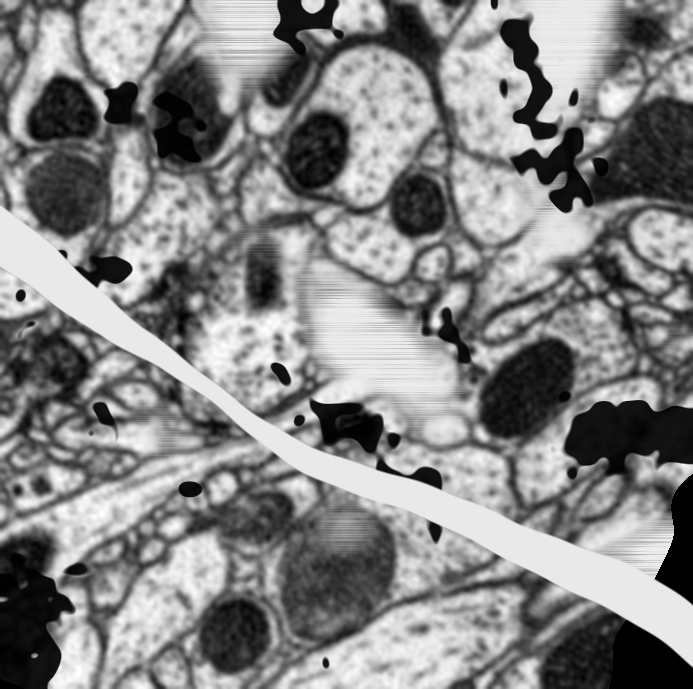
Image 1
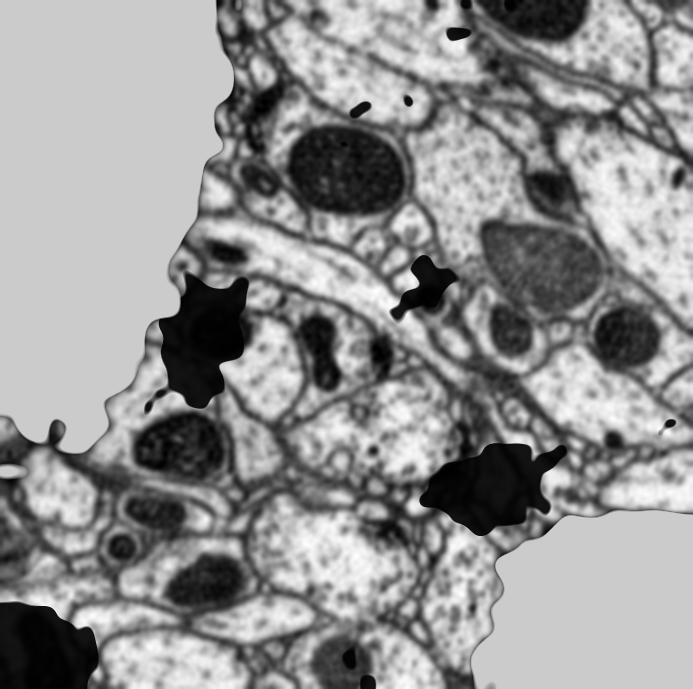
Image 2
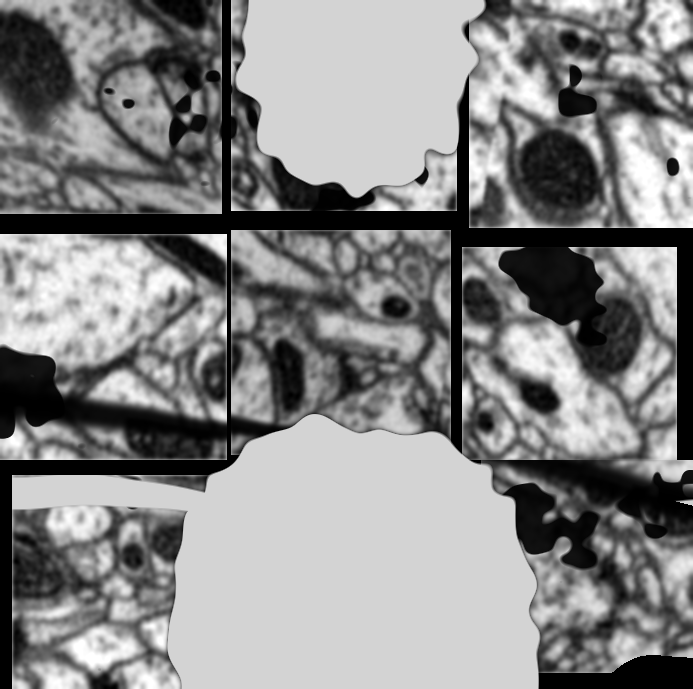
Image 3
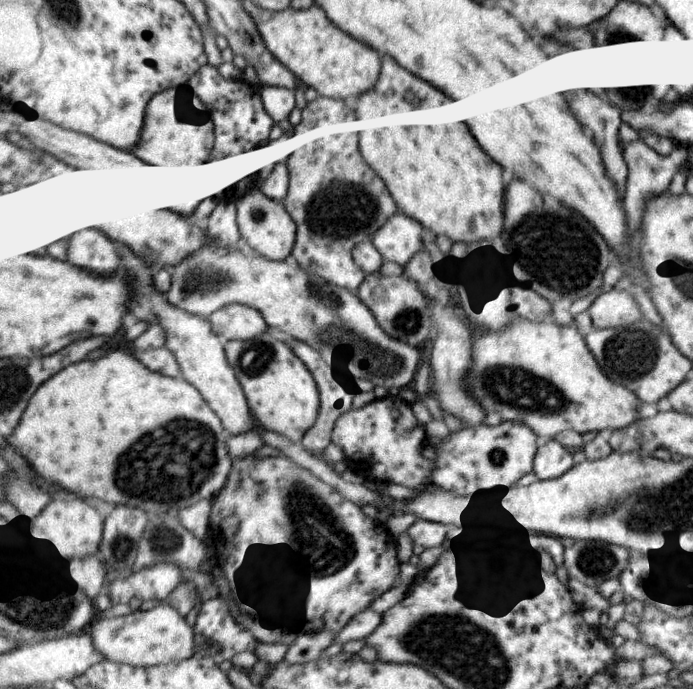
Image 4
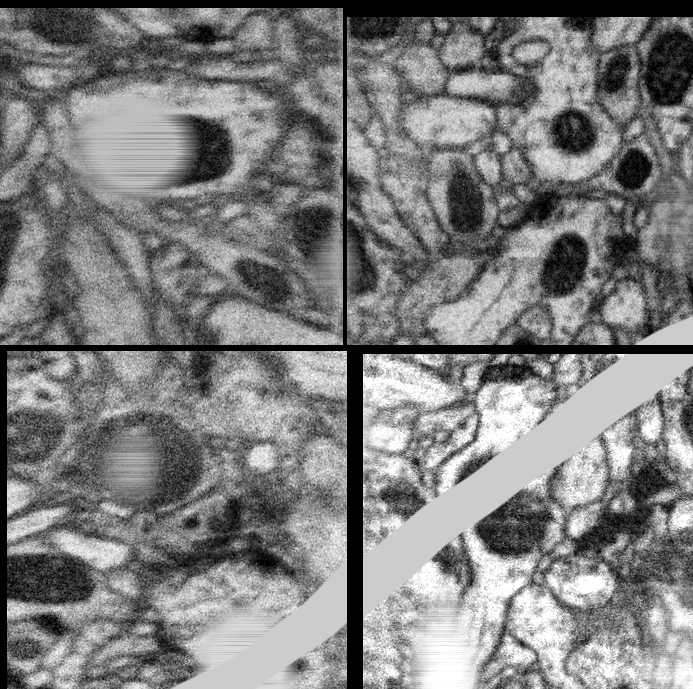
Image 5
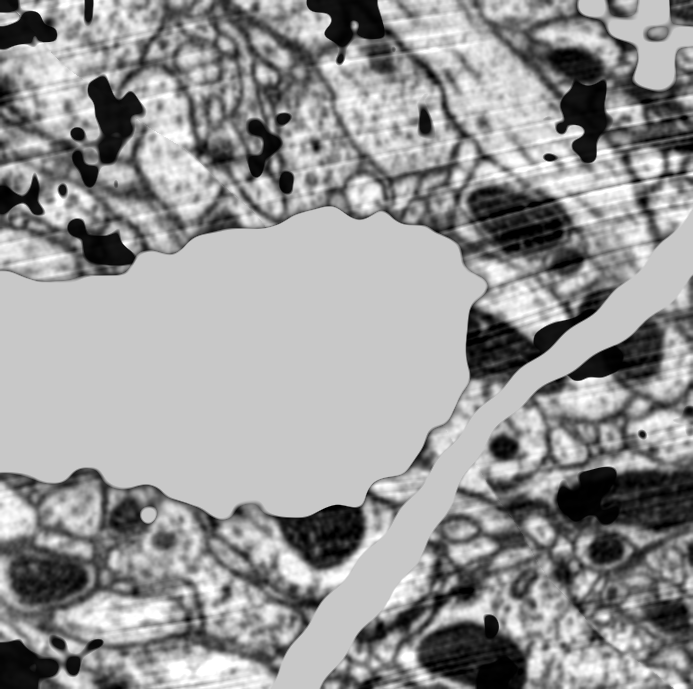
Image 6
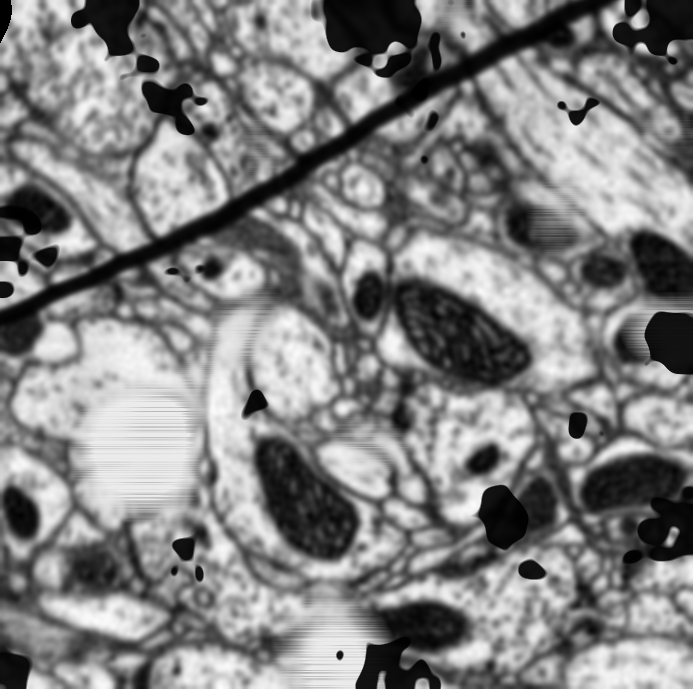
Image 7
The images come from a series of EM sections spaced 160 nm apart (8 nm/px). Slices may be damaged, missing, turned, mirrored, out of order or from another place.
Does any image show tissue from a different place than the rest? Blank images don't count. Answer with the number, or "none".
5

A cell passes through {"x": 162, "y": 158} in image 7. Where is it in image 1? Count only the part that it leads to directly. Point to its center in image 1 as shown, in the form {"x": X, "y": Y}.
{"x": 669, "y": 241}

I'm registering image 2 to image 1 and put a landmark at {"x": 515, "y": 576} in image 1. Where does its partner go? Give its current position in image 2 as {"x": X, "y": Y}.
{"x": 487, "y": 102}

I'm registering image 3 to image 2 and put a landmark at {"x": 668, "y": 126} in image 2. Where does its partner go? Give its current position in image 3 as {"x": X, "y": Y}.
{"x": 674, "y": 85}

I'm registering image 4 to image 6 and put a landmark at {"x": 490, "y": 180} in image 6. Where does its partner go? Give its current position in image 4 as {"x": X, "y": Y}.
{"x": 524, "y": 217}

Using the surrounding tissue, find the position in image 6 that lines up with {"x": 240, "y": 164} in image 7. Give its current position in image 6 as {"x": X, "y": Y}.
{"x": 211, "y": 110}

